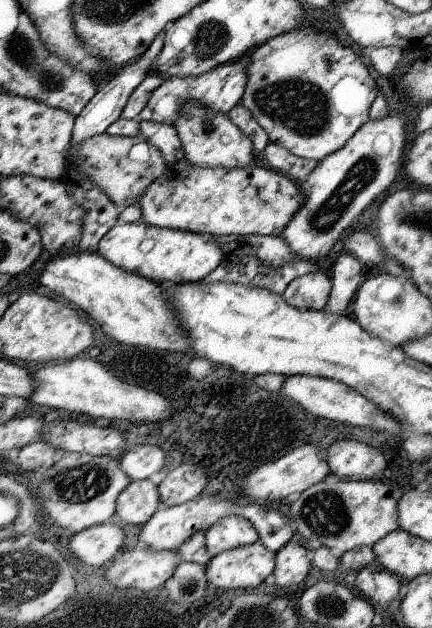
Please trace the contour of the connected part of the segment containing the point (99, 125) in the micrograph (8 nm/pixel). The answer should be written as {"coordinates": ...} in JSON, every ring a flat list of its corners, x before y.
{"coordinates":[[159,33,159,35,151,41,151,45,145,49,145,53,143,53,135,63,123,67,121,73,117,73,113,79,109,79,109,83,105,83,105,89,103,89,103,85,101,85,99,91,95,91,95,95,87,101,87,105,85,105,85,107,81,109,81,113,75,117,73,137,71,137,71,145,69,145,69,147,79,145,79,143,83,143,83,141,89,139,89,137,95,137,95,135,105,133,107,127,109,127,113,121,119,119,119,115,121,115,121,111,123,111,123,107,125,107,125,103,127,103,127,99,129,99,129,95,131,95,131,91,151,73,149,67,151,67,153,59,157,57,157,53,159,53,161,47,163,47,163,41,161,41,161,39,163,39,163,33]]}

